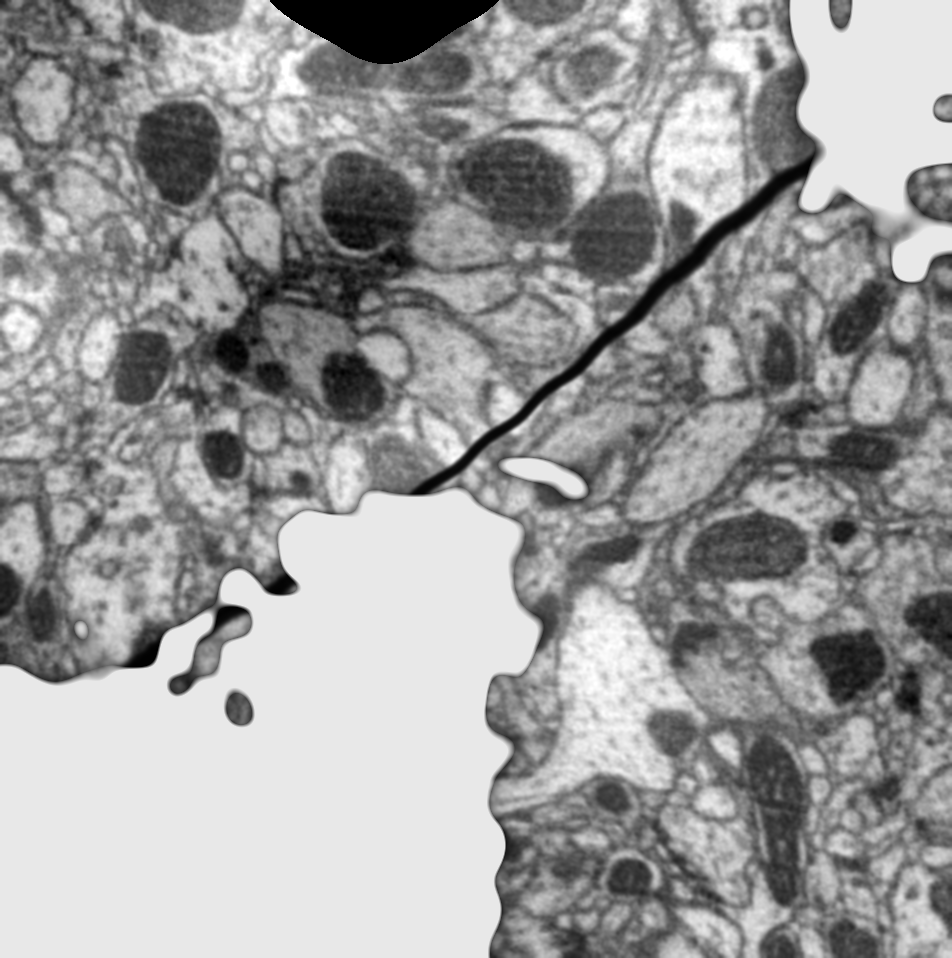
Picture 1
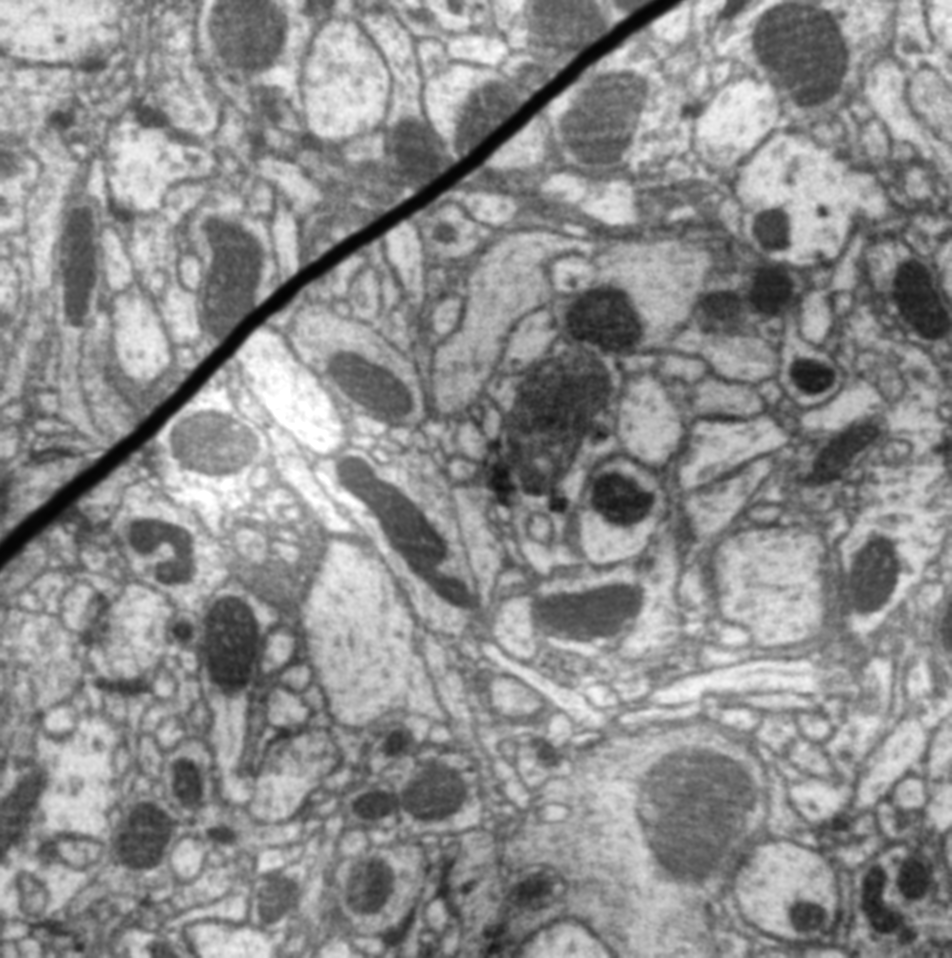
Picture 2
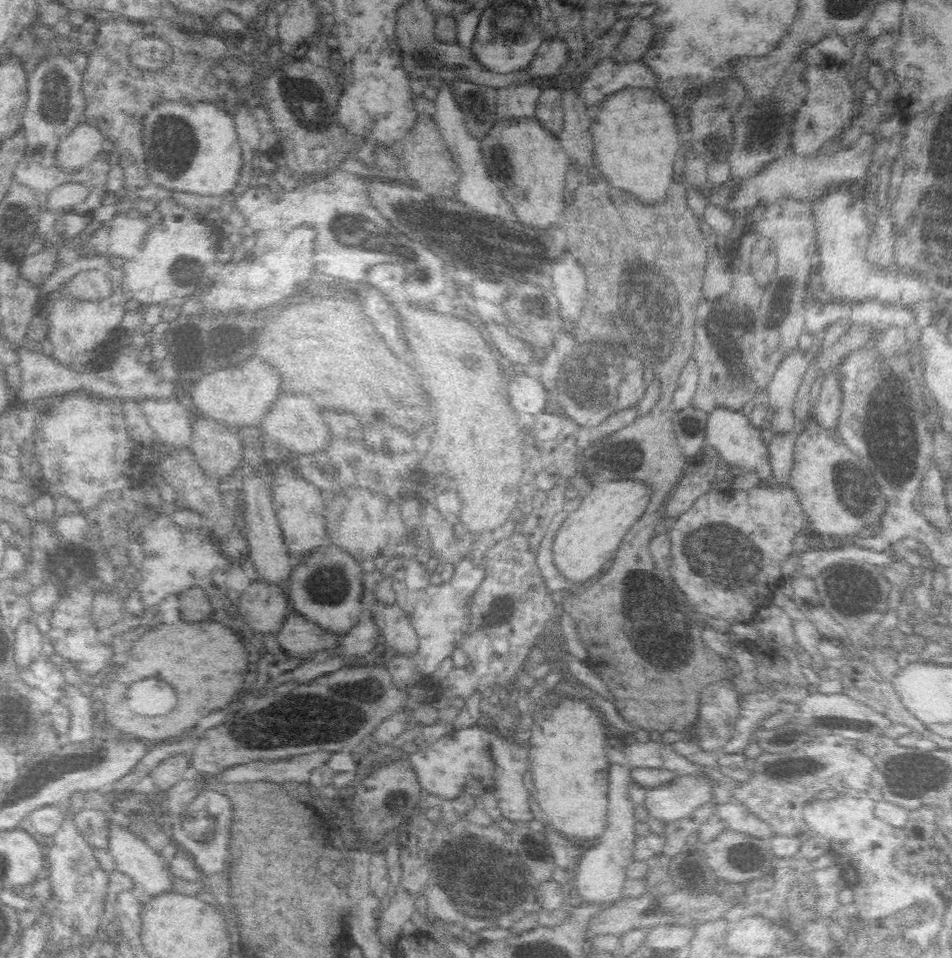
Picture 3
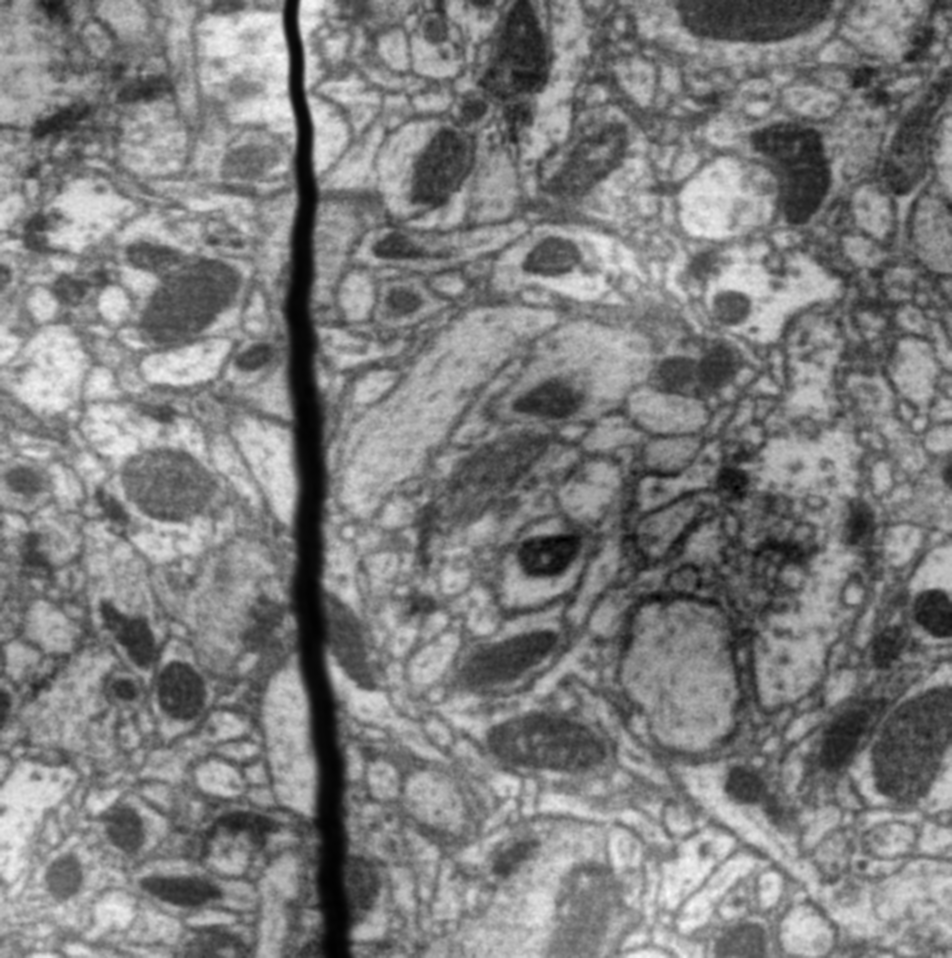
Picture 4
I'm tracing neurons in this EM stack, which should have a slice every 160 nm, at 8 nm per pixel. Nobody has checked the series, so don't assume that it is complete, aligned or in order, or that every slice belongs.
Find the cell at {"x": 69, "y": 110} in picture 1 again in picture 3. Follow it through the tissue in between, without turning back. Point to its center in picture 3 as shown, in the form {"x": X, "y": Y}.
{"x": 2, "y": 98}

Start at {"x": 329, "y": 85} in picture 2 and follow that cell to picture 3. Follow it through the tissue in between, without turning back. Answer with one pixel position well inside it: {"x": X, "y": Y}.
{"x": 633, "y": 142}

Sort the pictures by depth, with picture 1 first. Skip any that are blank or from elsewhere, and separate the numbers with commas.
1, 2, 4, 3

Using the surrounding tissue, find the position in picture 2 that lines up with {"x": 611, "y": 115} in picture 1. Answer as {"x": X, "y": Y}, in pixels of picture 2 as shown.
{"x": 428, "y": 39}

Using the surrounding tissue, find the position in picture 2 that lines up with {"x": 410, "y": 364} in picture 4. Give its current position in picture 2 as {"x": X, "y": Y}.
{"x": 458, "y": 296}

